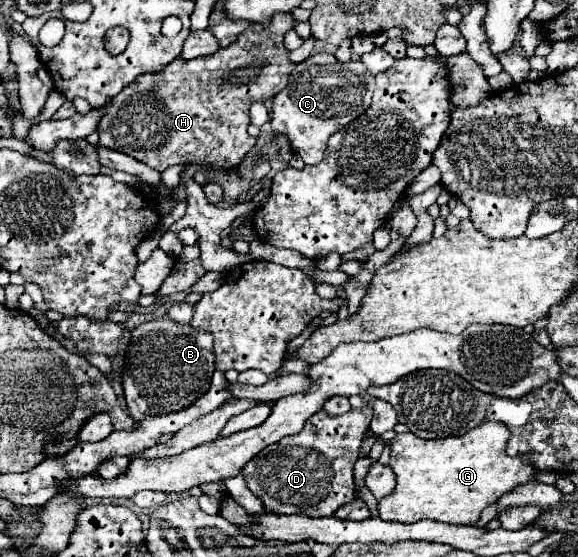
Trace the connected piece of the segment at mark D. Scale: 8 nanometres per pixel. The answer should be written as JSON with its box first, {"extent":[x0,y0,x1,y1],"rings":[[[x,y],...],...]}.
{"extent":[242,408,372,518],"rings":[[[372,408],[348,410],[344,416],[328,416],[320,410],[304,428],[258,452],[242,470],[248,490],[258,496],[268,514],[302,514],[310,518],[332,516],[340,506],[356,498],[352,466],[364,434],[370,428]]]}

